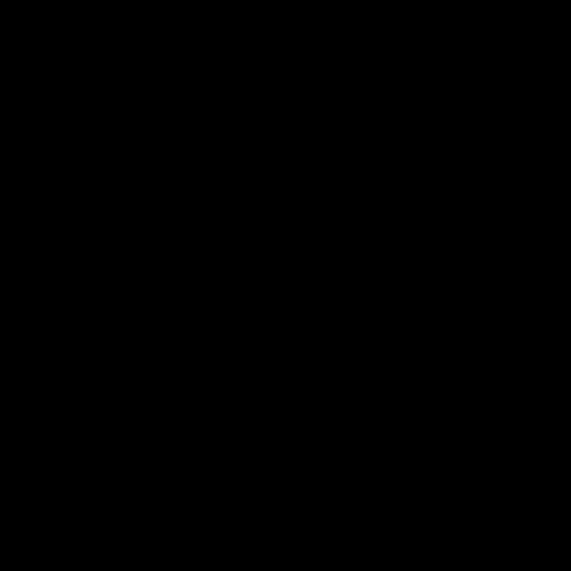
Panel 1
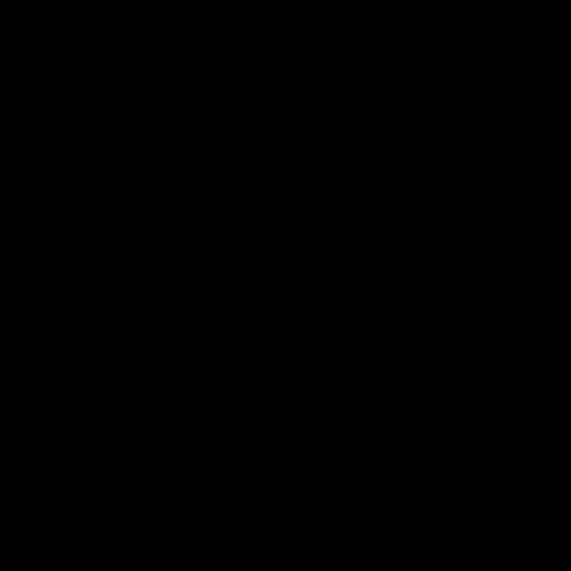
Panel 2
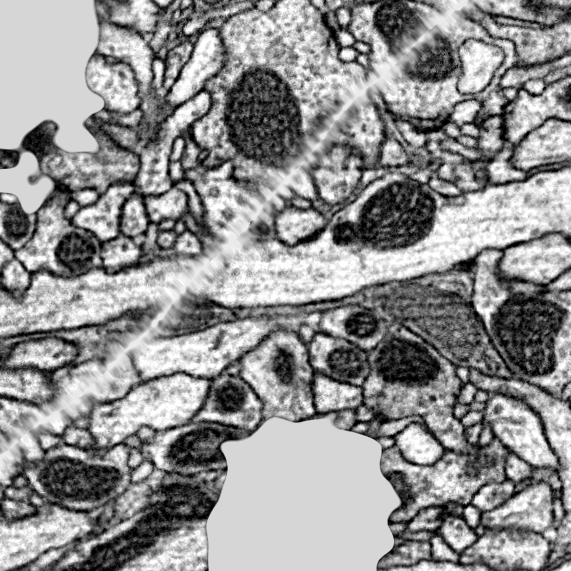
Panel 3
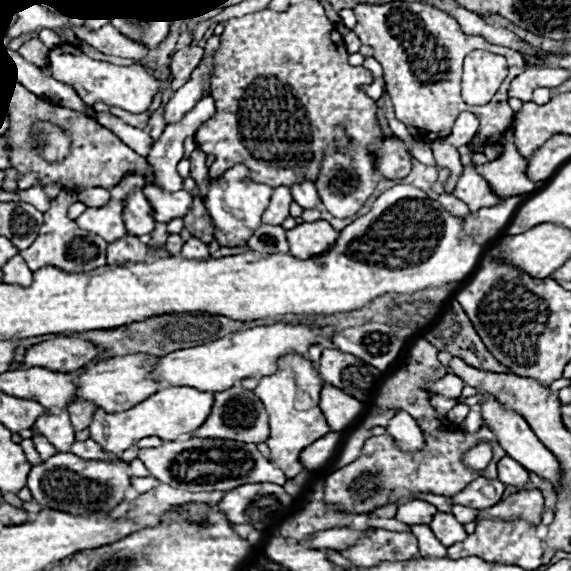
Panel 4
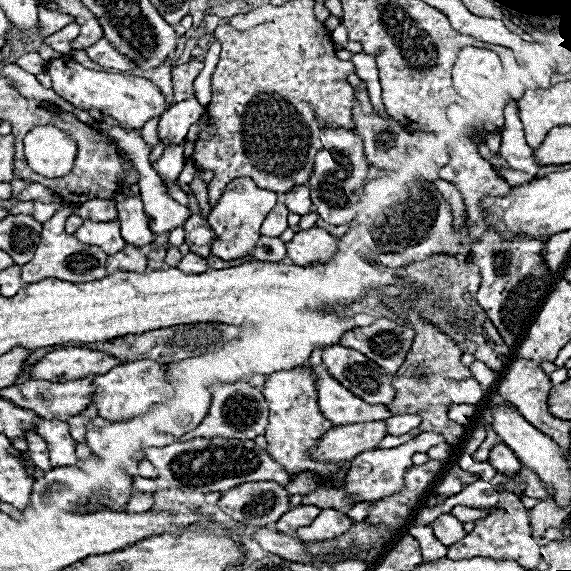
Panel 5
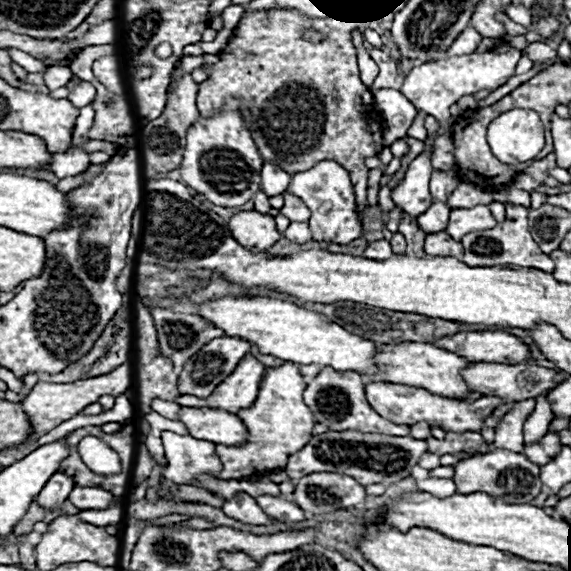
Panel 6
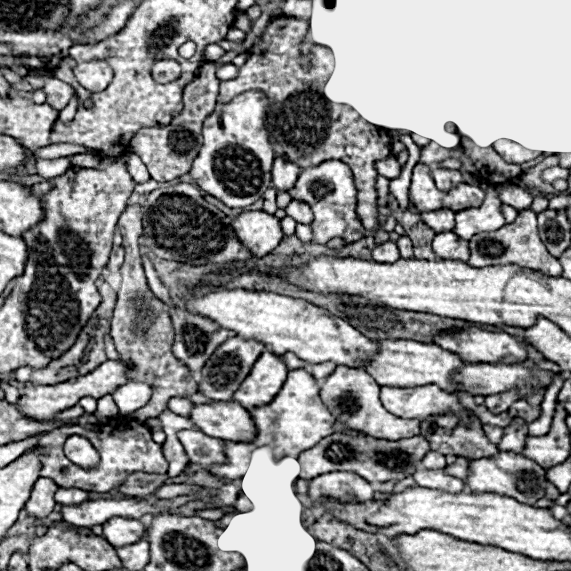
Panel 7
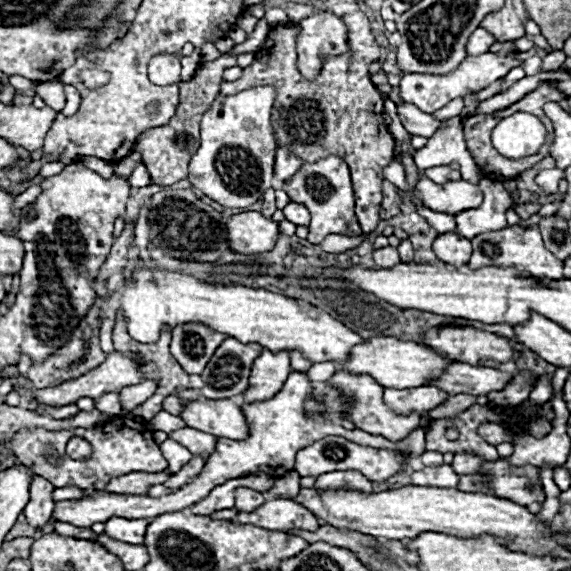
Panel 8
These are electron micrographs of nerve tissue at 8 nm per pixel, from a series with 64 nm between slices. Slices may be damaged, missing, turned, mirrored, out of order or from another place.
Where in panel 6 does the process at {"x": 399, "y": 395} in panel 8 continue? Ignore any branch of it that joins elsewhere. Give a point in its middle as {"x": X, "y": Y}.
{"x": 405, "y": 405}

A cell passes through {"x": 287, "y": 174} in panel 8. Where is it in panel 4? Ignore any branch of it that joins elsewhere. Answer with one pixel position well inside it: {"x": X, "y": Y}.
{"x": 304, "y": 194}

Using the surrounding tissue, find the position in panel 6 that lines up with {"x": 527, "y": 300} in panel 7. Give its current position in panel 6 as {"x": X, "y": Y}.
{"x": 522, "y": 300}

